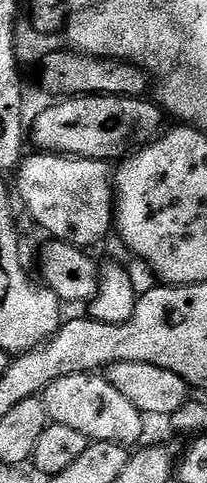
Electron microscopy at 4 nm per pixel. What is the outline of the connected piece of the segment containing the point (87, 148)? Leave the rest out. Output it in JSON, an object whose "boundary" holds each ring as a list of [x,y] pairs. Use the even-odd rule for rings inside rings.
{"boundary":[[[88,95],[86,97],[68,97],[66,99],[60,100],[58,103],[60,105],[51,105],[48,107],[44,113],[39,113],[35,117],[35,122],[30,122],[29,125],[29,141],[35,144],[34,148],[36,150],[45,153],[58,153],[64,157],[84,157],[90,161],[105,161],[108,163],[118,162],[120,159],[128,156],[132,151],[144,146],[148,141],[154,141],[156,137],[159,136],[161,130],[164,128],[163,117],[165,118],[165,113],[162,108],[154,100],[147,101],[143,97],[109,97],[106,95]]]}

